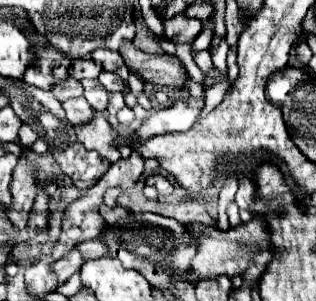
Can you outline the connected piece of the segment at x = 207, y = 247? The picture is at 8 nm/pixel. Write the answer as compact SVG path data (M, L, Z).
M254 217L250 223L242 223L236 229L230 227L228 231L222 231L214 225L202 225L202 223L190 223L190 225L186 225L186 229L198 243L198 251L196 251L196 255L190 263L190 269L188 269L188 275L190 275L188 279L196 279L196 281L220 277L220 275L226 275L226 277L240 275L248 267L248 263L256 251L272 249L266 223L260 217L258 219Z

